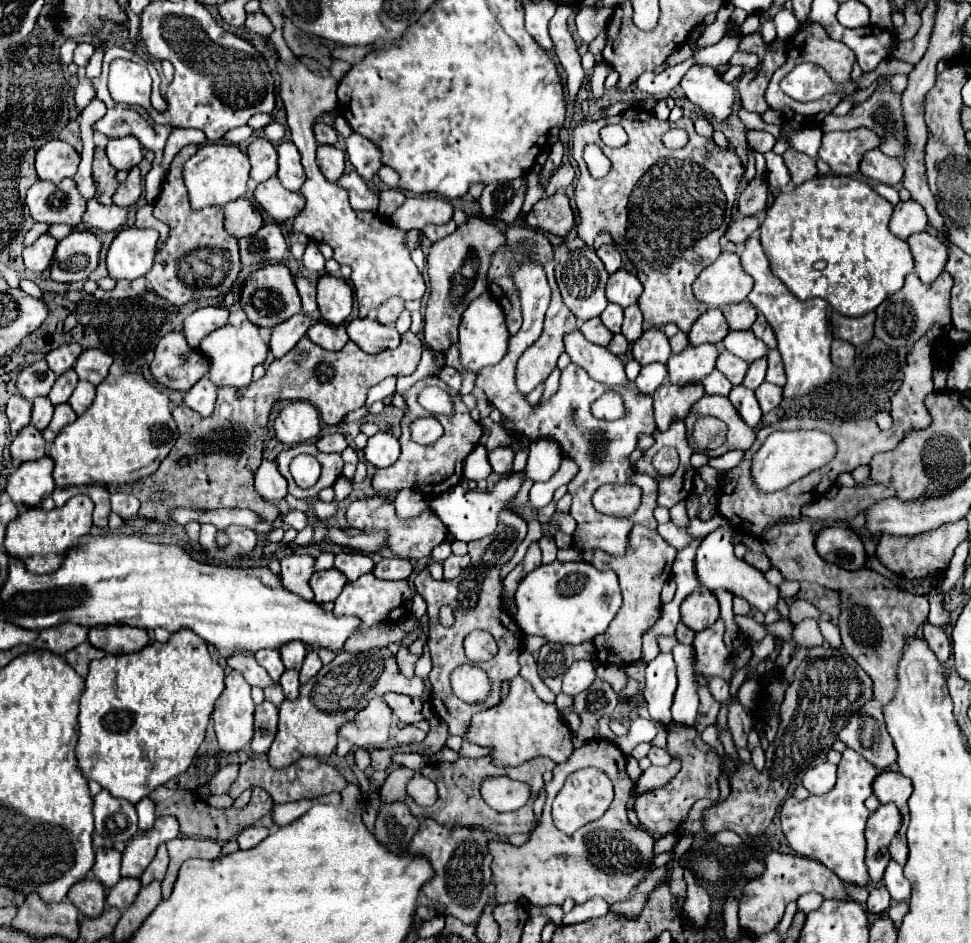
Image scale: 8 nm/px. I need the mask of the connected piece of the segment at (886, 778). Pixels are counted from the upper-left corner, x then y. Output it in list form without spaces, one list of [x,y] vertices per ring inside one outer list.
[[[883,771],[877,775],[877,779],[873,781],[873,793],[877,795],[877,799],[881,803],[895,803],[907,823],[907,799],[911,797],[911,781],[907,777],[903,777],[897,771]]]

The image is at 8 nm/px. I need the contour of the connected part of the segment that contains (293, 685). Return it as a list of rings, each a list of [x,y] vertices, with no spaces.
[[[285,671],[279,683],[283,685],[287,699],[295,699],[299,695],[299,673],[297,671]]]

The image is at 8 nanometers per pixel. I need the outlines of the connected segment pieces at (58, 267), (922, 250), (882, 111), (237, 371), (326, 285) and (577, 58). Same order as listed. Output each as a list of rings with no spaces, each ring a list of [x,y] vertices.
[[[73,231],[57,243],[51,261],[51,279],[61,283],[85,281],[97,267],[101,239],[91,231]]]
[[[915,233],[907,239],[907,245],[913,253],[915,261],[915,273],[923,283],[933,283],[947,261],[947,247],[941,239],[929,235],[929,233]]]
[[[881,83],[867,101],[855,105],[845,117],[835,117],[835,115],[827,115],[827,119],[823,121],[823,131],[851,131],[857,127],[867,127],[871,131],[875,131],[881,139],[879,151],[883,151],[889,157],[897,157],[903,159],[903,155],[907,153],[907,129],[905,129],[905,121],[903,121],[903,107],[901,107],[901,95],[895,93],[891,89],[889,83]]]
[[[243,321],[241,325],[223,325],[221,329],[207,335],[199,345],[199,351],[207,357],[211,367],[209,379],[217,387],[225,387],[225,385],[247,387],[251,383],[253,367],[265,361],[267,349],[269,349],[267,343],[259,337],[259,327],[255,327],[251,321]]]
[[[323,275],[317,281],[317,305],[327,323],[339,325],[351,313],[353,291],[345,279]]]
[[[559,5],[551,23],[549,23],[549,35],[555,45],[555,55],[561,61],[565,73],[567,73],[567,89],[569,99],[574,101],[585,79],[585,71],[581,67],[581,55],[577,51],[577,45],[567,29],[567,17],[573,13],[573,7]]]

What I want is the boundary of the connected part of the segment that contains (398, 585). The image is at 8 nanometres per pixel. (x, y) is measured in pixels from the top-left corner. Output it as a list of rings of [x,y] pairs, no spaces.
[[[367,573],[359,577],[353,583],[347,583],[343,593],[335,601],[335,617],[343,615],[355,615],[361,625],[357,627],[359,633],[365,633],[369,627],[377,623],[397,623],[399,619],[403,621],[411,613],[411,603],[413,603],[413,589],[407,581],[383,581],[377,579],[373,573]]]

